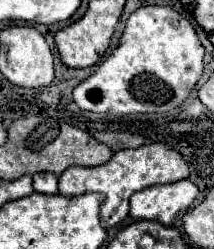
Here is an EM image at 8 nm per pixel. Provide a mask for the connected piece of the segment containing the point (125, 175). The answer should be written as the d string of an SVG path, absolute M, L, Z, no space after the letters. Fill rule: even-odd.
M151 143L137 149L117 151L111 161L101 167L69 167L59 175L59 193L61 195L83 195L89 191L97 191L105 195L105 203L101 205L101 221L109 227L121 223L129 215L129 197L145 187L159 183L173 183L177 179L189 177L189 167L179 151L165 143Z

